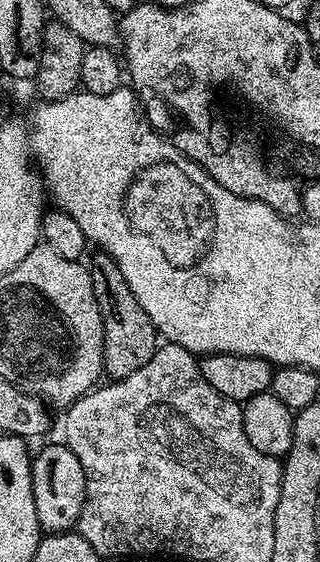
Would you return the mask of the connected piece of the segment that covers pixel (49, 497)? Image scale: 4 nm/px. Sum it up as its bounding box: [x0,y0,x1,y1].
[32,444,86,533]

